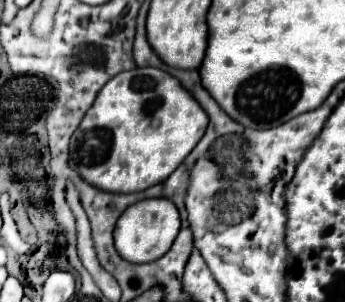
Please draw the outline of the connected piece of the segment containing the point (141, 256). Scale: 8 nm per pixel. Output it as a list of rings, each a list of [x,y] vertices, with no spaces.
[[[148,198],[128,206],[122,212],[114,228],[114,246],[116,246],[116,252],[126,262],[148,264],[162,258],[170,250],[178,230],[180,230],[180,214],[176,206],[166,198]]]

